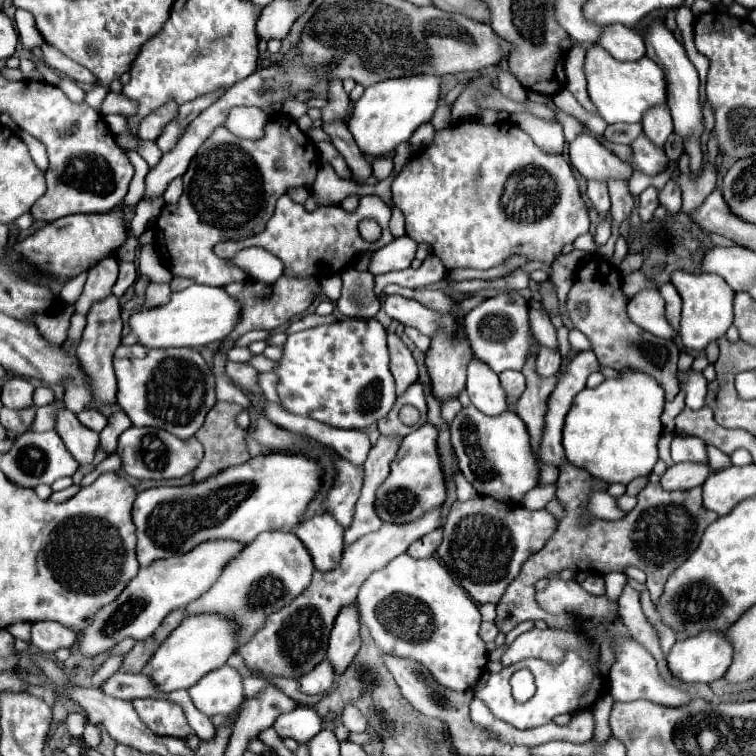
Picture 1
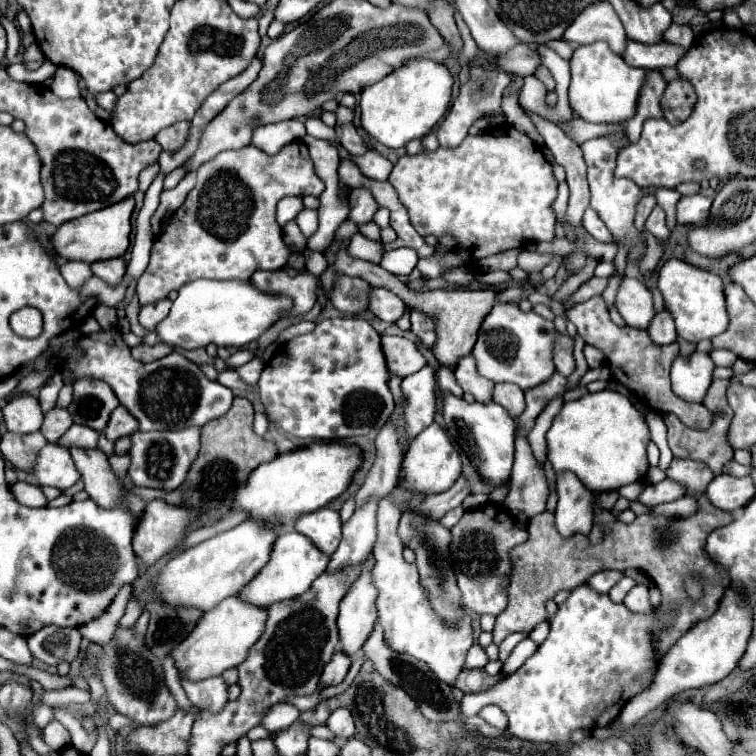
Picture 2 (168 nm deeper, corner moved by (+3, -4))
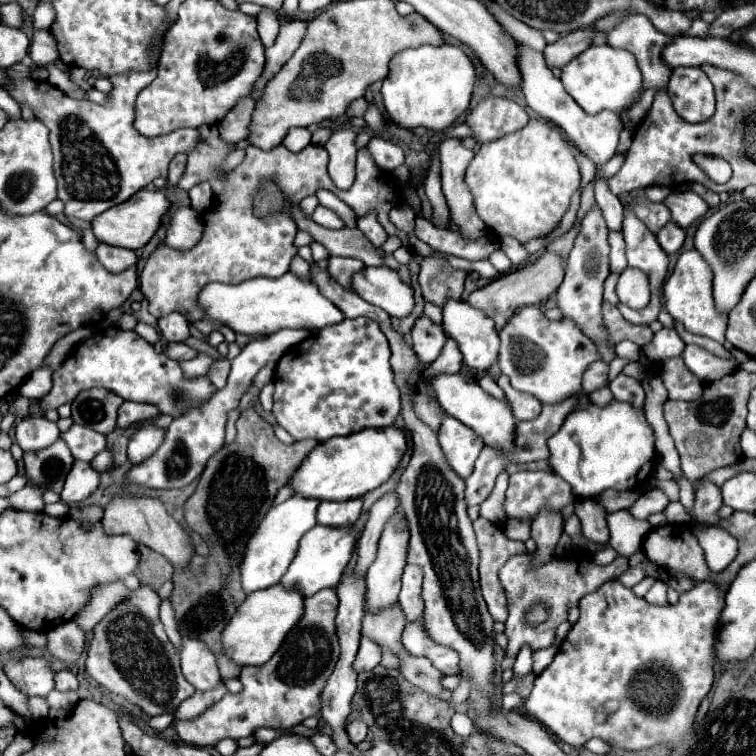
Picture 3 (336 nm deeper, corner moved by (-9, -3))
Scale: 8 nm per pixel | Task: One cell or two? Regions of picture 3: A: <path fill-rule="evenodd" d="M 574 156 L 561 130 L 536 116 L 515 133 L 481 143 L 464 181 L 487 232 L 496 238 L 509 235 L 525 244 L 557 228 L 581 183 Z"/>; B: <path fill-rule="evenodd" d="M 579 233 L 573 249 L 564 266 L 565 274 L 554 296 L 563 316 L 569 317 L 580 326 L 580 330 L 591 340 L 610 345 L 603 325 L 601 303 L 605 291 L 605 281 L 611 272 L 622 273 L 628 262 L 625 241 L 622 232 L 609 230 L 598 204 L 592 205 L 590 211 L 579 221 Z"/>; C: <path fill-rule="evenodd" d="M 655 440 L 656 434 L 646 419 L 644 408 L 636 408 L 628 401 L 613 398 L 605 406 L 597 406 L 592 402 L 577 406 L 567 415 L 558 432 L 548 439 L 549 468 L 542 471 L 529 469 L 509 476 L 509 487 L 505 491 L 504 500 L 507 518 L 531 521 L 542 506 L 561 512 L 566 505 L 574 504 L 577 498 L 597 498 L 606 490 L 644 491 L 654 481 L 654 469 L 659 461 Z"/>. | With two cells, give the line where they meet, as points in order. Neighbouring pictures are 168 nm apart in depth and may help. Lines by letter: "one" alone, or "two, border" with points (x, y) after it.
A: one
B: two, border (609, 230), (607, 240), (609, 245), (608, 264), (610, 272)
C: two, border (549, 468), (569, 485), (572, 494), (576, 498)

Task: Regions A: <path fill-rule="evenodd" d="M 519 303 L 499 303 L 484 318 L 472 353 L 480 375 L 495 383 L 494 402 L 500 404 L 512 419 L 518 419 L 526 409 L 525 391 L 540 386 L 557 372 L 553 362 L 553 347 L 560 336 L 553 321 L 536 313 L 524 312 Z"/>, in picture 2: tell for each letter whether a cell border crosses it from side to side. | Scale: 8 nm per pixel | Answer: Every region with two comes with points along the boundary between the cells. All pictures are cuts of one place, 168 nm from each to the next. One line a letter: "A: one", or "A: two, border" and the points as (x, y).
A: two, border (495, 383), (514, 383), (524, 391)

